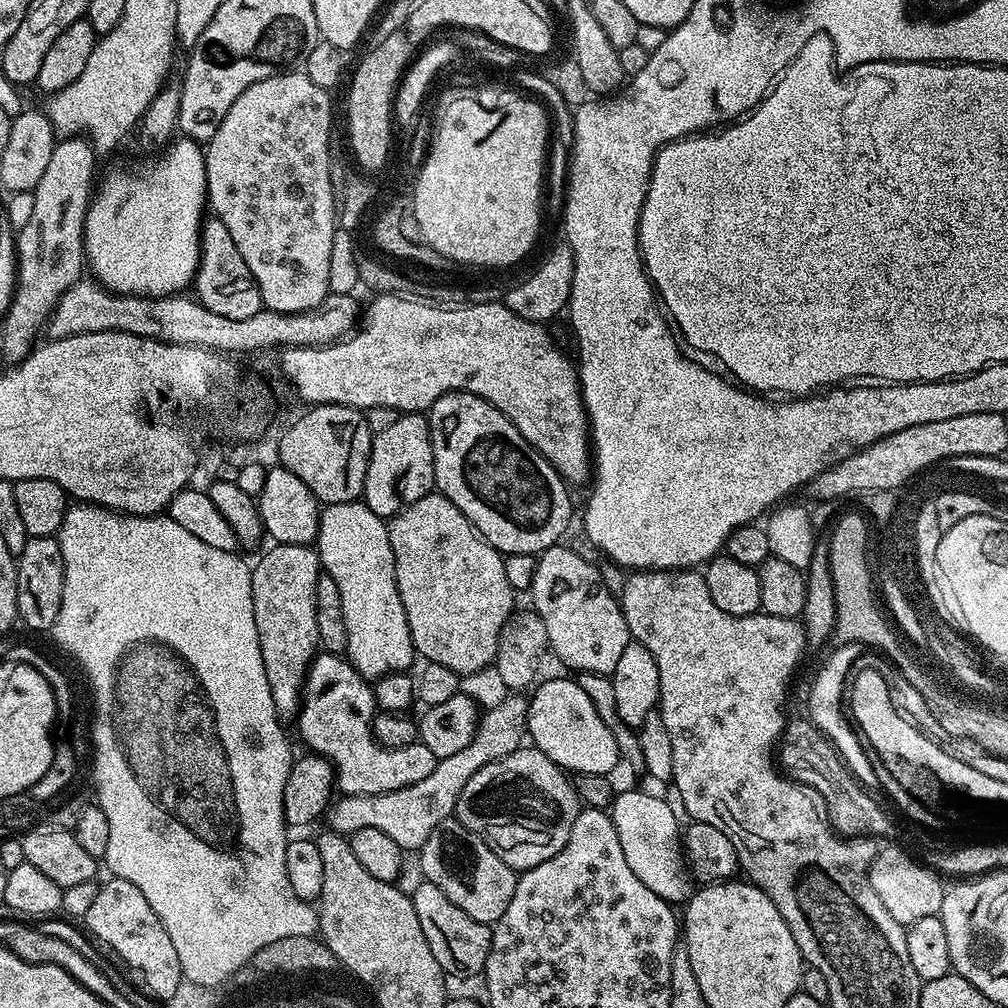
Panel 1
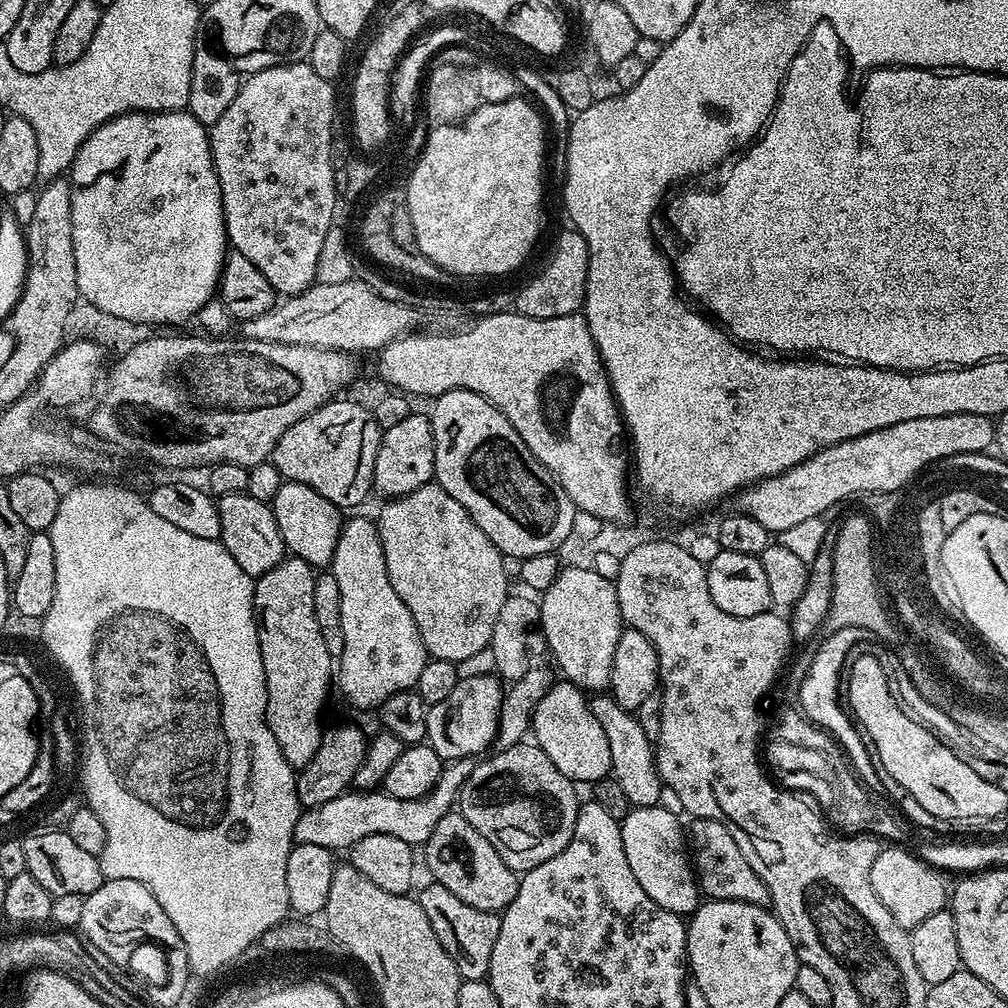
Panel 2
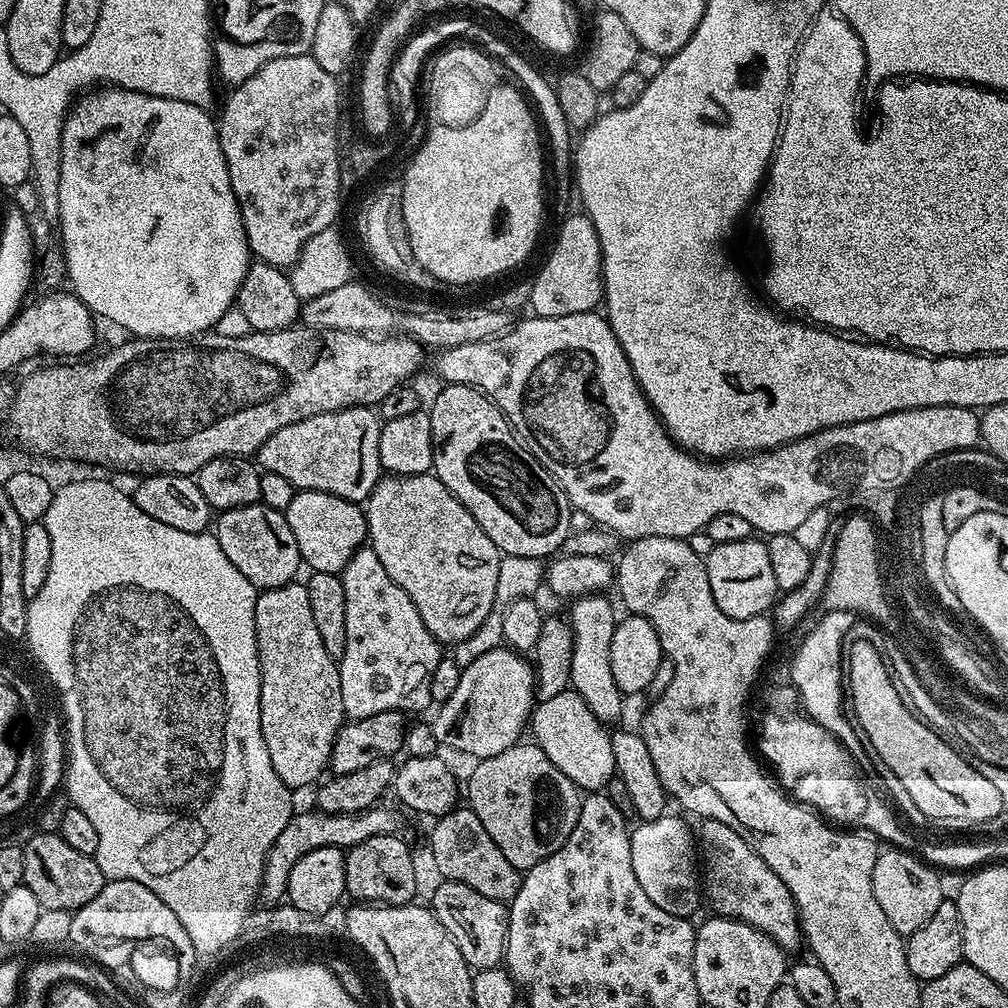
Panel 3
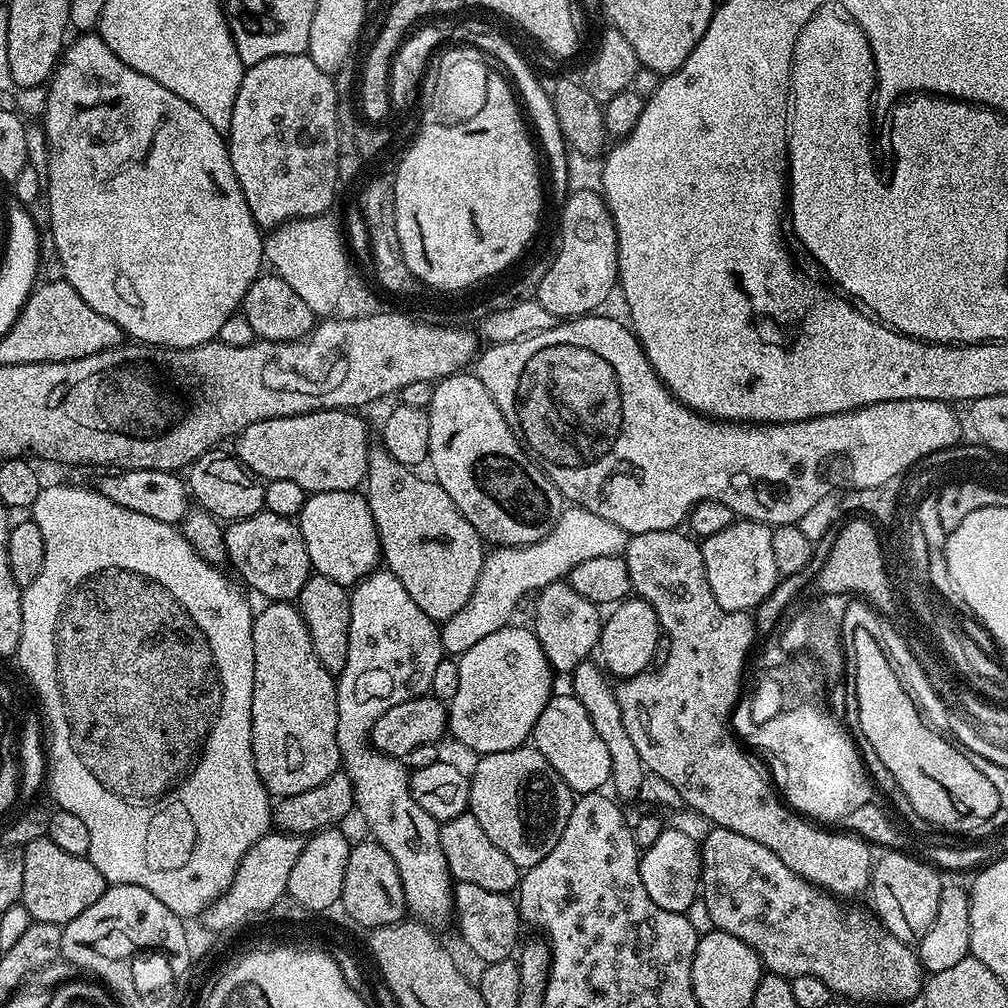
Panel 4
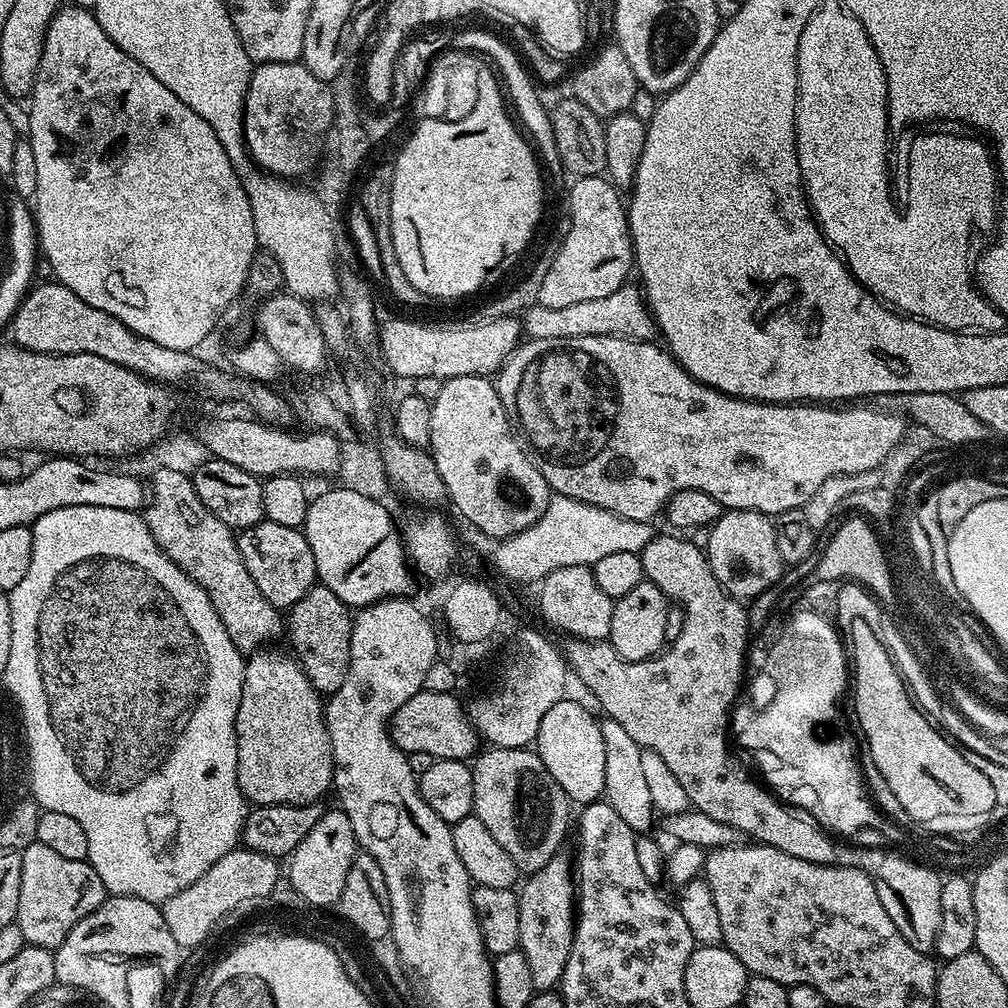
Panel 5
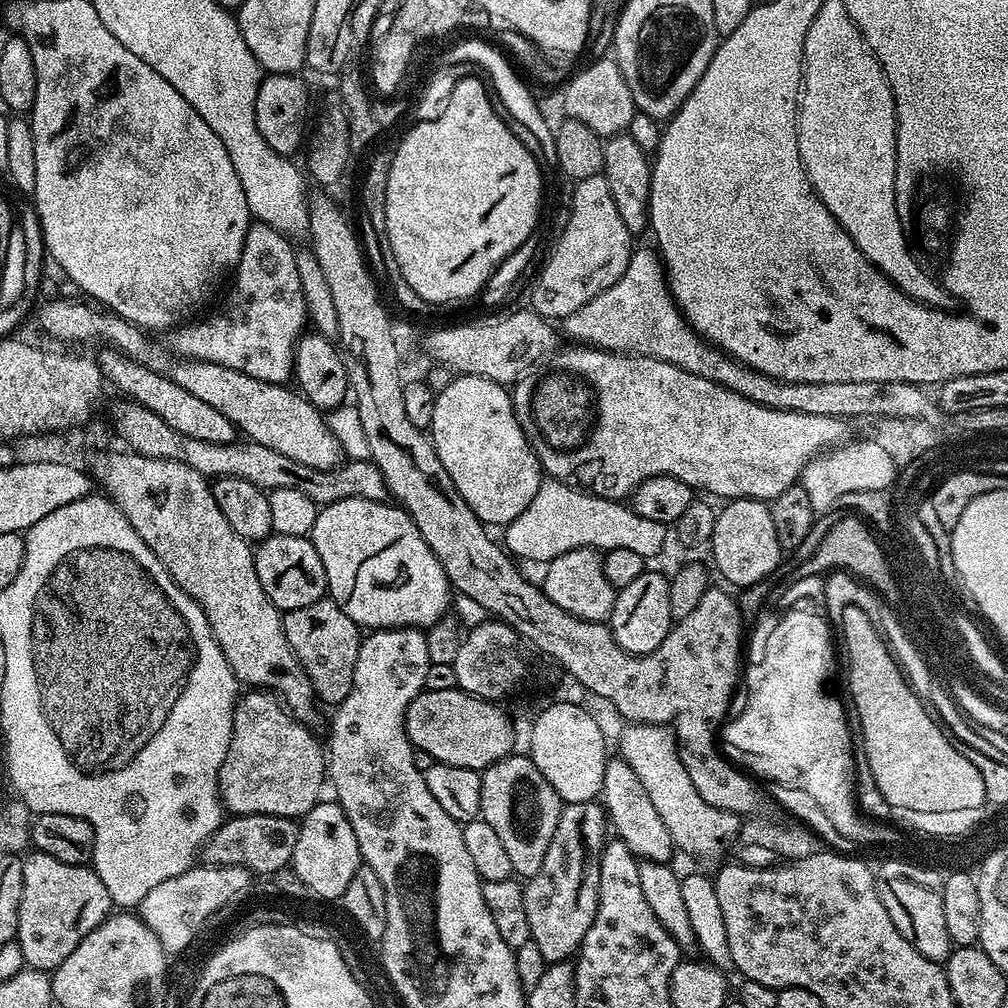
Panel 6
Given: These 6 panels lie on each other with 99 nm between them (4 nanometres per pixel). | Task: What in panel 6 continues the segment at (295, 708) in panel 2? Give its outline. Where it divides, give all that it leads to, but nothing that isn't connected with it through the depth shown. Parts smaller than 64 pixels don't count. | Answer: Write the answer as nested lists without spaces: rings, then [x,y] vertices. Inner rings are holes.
[[[248,690],[248,692],[239,697],[234,710],[234,718],[232,719],[232,733],[230,734],[230,746],[226,750],[226,758],[222,762],[222,770],[220,771],[220,803],[229,813],[245,816],[246,814],[270,814],[271,816],[290,816],[293,818],[302,818],[313,808],[315,804],[321,803],[322,796],[320,791],[323,790],[324,784],[326,788],[326,752],[316,741],[316,736],[312,733],[313,729],[309,725],[301,724],[287,708],[284,707],[281,697],[267,690]]]

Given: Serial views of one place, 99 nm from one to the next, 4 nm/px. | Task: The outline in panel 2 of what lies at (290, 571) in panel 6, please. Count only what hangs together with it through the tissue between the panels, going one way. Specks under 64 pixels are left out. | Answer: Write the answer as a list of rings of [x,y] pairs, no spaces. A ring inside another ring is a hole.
[[[239,492],[219,497],[216,500],[216,509],[220,523],[219,541],[230,558],[234,558],[234,562],[238,562],[238,566],[242,566],[248,576],[259,578],[286,559],[282,534],[278,534],[278,522],[274,522],[274,514],[269,505],[258,502],[258,498],[247,492]]]

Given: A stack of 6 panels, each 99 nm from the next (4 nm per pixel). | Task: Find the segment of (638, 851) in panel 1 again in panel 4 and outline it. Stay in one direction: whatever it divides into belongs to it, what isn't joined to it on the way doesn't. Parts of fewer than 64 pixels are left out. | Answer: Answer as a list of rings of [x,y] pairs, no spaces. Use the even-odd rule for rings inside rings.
[[[672,826],[665,827],[664,833],[654,842],[654,846],[643,849],[640,857],[640,873],[642,886],[646,886],[646,894],[662,910],[691,913],[692,903],[697,903],[702,892],[700,883],[700,844],[692,841],[684,832]]]

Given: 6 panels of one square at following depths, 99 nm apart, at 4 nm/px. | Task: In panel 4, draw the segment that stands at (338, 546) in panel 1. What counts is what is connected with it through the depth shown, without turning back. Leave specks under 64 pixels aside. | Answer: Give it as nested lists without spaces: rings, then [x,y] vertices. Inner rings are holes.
[[[373,570],[355,585],[350,592],[352,605],[350,606],[350,642],[348,643],[348,657],[346,658],[346,666],[338,673],[336,680],[336,701],[338,702],[338,730],[336,737],[338,738],[338,750],[340,751],[340,762],[342,771],[352,779],[354,786],[354,794],[356,795],[357,813],[364,815],[364,820],[368,823],[371,839],[377,840],[386,850],[386,854],[390,854],[390,858],[394,858],[394,866],[398,866],[398,874],[402,878],[402,890],[404,891],[404,902],[407,911],[413,917],[419,918],[424,922],[433,922],[432,920],[449,919],[452,912],[452,890],[454,881],[450,870],[446,864],[446,854],[442,854],[442,842],[440,841],[440,824],[430,814],[426,814],[426,810],[422,810],[422,806],[418,806],[418,802],[414,802],[412,791],[408,785],[410,772],[407,767],[397,757],[387,756],[379,752],[377,748],[373,748],[370,743],[370,733],[374,722],[378,722],[378,718],[382,718],[382,714],[386,714],[386,710],[390,710],[390,706],[398,706],[398,702],[406,702],[413,700],[416,696],[423,696],[431,689],[432,679],[434,678],[434,670],[438,666],[438,662],[445,659],[446,653],[444,647],[440,645],[440,629],[437,621],[432,620],[426,614],[422,614],[422,610],[418,610],[418,605],[414,603],[414,598],[410,598],[410,594],[406,594],[406,586],[402,586],[402,582],[398,582],[398,578],[394,578],[394,574],[387,570]]]

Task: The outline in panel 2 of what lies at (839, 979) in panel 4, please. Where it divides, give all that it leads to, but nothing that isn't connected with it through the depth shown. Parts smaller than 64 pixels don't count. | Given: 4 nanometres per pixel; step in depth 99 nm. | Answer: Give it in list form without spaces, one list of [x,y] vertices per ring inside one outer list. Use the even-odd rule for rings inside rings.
[[[699,818],[687,825],[686,836],[690,841],[690,860],[694,865],[698,887],[705,897],[713,900],[737,900],[738,902],[750,902],[751,904],[769,903],[768,891],[754,874],[750,862],[742,850],[738,850],[738,842],[734,842],[732,830],[722,820],[702,820]]]

